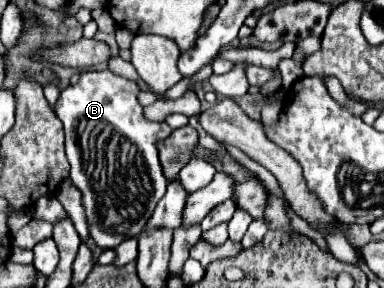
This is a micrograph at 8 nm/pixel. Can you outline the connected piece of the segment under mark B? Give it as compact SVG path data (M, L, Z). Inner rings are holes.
M86 70L80 74L76 86L68 86L60 92L54 112L64 124L66 132L66 152L70 156L70 180L82 192L82 204L88 218L88 232L94 244L102 250L116 248L128 238L138 238L142 228L150 220L158 200L166 192L166 178L158 160L156 144L166 140L172 134L172 128L164 124L152 124L144 120L142 106L136 98L138 86L122 76L112 74L110 70Z

